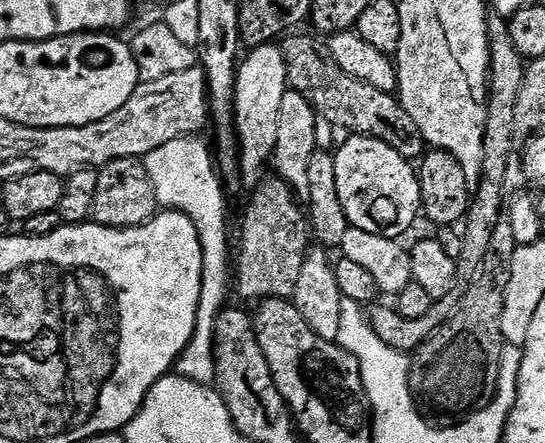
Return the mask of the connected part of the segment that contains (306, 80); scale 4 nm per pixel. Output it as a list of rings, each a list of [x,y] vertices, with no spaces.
[[[300,33],[289,34],[282,43],[288,86],[299,95],[306,96],[323,122],[325,119],[330,126],[348,131],[344,133],[368,135],[382,141],[409,161],[419,160],[425,154],[426,144],[418,125],[393,92],[374,89],[374,85],[366,85],[350,77],[350,73],[338,69],[328,54],[327,46],[319,38],[296,34]]]

